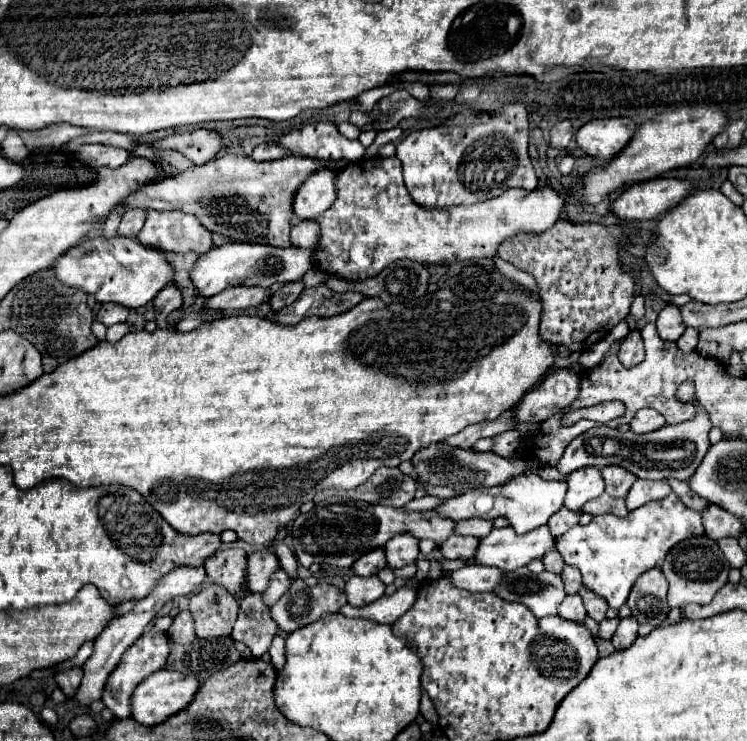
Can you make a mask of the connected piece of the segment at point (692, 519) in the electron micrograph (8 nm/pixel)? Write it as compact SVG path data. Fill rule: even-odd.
M670 491L664 499L642 505L630 511L628 517L596 515L586 527L578 525L556 537L556 551L564 563L574 565L582 573L582 583L602 597L608 607L620 609L630 593L630 587L644 571L660 567L666 553L684 539L702 537L704 525L698 511L688 509L680 497Z

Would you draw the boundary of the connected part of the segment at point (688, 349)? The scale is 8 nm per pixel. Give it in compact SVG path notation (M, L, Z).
M686 329L682 339L678 339L678 347L684 351L684 353L692 353L698 345L698 331L696 329Z

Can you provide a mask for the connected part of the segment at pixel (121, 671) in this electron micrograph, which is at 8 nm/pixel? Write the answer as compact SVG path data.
M150 627L146 633L142 633L136 643L132 647L126 649L126 653L122 655L120 663L116 665L116 669L110 673L108 681L106 681L106 687L104 687L104 693L102 693L102 701L108 709L112 709L112 713L118 717L118 719L126 719L130 717L130 697L136 689L136 685L140 681L144 681L148 675L152 675L154 671L160 671L166 667L166 661L168 661L168 655L170 655L170 639L166 635L166 631L158 631L154 627Z

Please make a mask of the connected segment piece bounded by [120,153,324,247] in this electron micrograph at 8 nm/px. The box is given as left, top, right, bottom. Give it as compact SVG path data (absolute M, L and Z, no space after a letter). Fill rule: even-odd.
M222 155L200 167L192 167L176 177L150 183L136 189L120 205L126 209L178 209L192 213L212 233L230 237L232 241L264 243L272 247L290 247L292 197L306 175L312 175L324 163L308 157L282 157L278 161L254 161L244 155Z

